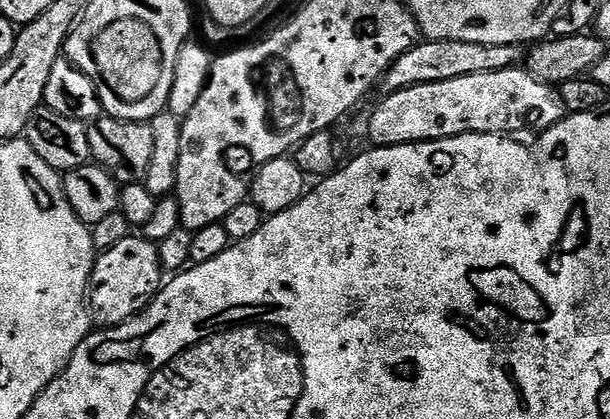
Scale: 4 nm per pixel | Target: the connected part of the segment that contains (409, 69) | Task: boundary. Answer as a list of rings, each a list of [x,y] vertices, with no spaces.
[[[465,40],[420,41],[392,64],[381,79],[387,94],[395,94],[405,88],[421,84],[433,84],[445,80],[457,80],[457,76],[477,76],[481,72],[501,72],[518,67],[524,61],[522,45],[513,44],[465,44]]]

